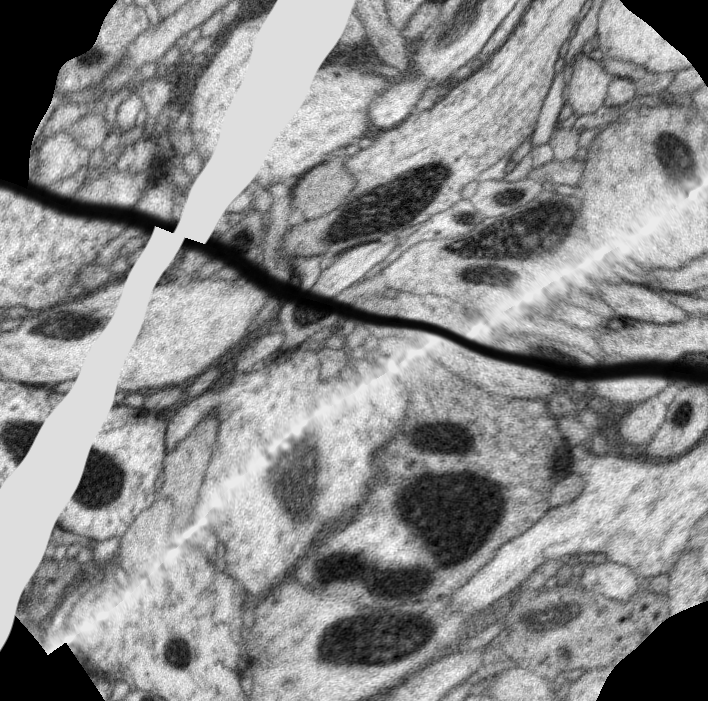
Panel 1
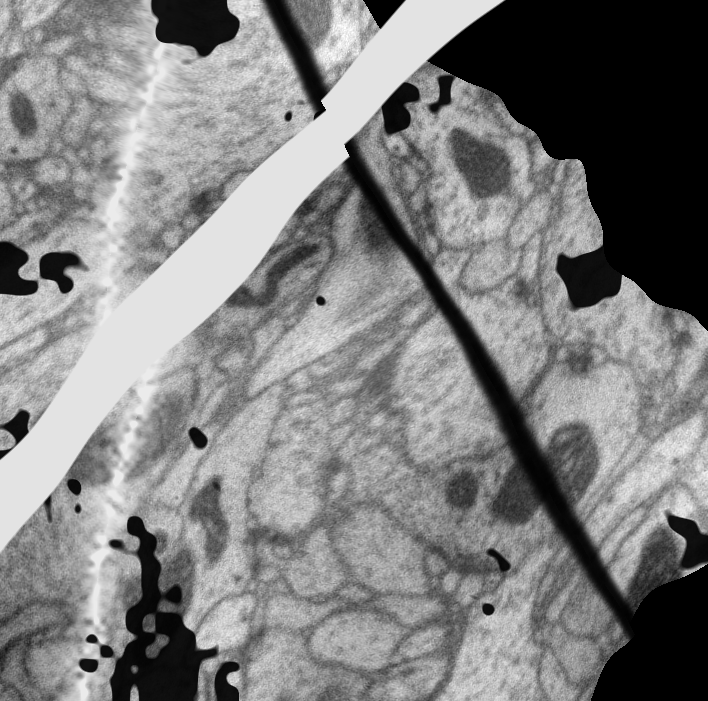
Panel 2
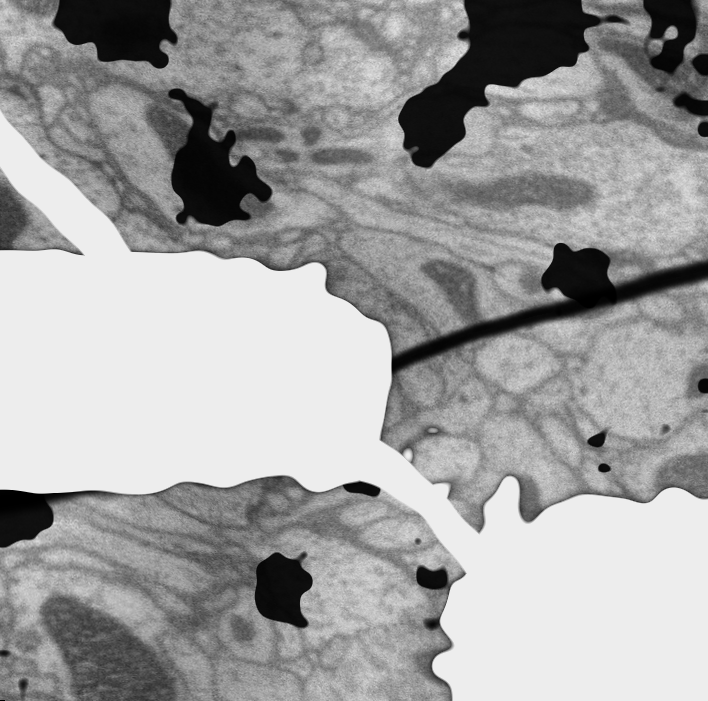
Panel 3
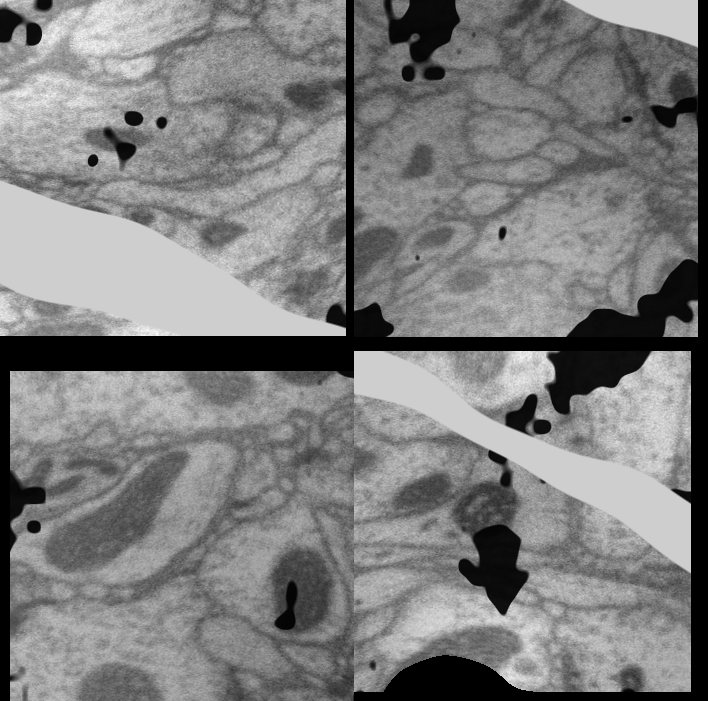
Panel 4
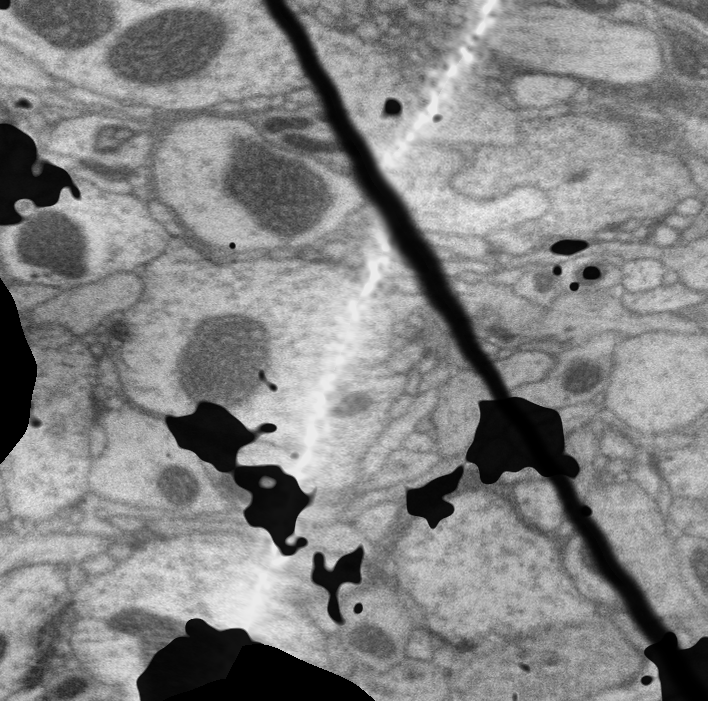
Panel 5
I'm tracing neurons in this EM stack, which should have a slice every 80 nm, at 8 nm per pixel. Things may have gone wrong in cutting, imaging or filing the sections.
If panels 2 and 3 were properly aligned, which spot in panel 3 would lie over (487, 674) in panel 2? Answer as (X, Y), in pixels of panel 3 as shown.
(327, 573)

